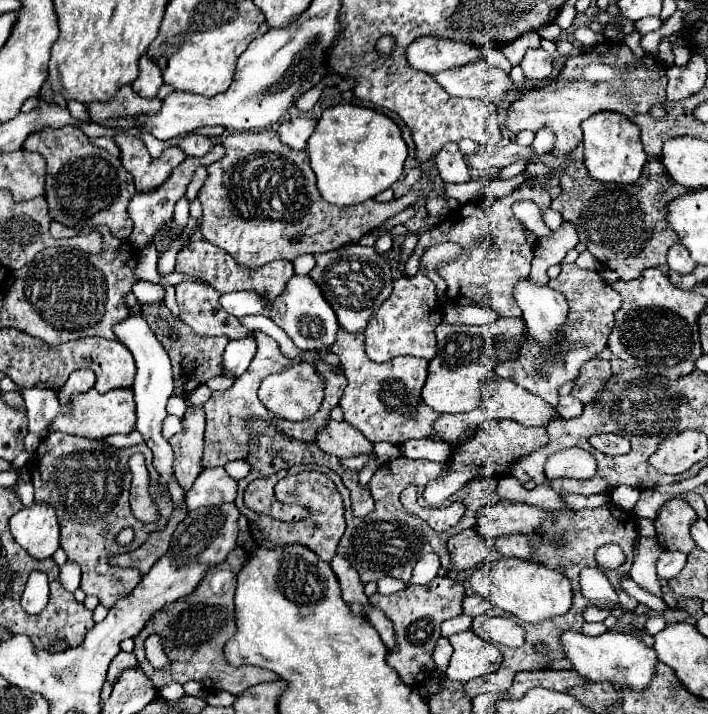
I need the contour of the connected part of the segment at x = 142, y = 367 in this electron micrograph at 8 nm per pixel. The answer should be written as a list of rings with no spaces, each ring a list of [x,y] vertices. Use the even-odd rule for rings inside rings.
[[[136,312],[130,314],[124,322],[118,322],[114,328],[116,338],[132,352],[134,360],[136,360],[136,380],[134,380],[134,400],[136,400],[136,430],[144,436],[148,448],[154,452],[153,465],[162,476],[162,482],[166,484],[170,474],[174,472],[172,468],[172,448],[168,446],[168,440],[160,434],[162,430],[162,422],[166,418],[166,402],[174,392],[174,382],[172,382],[172,364],[170,358],[166,354],[166,350],[162,348],[162,344],[156,340],[156,336],[152,334],[152,330],[148,328],[146,320]]]

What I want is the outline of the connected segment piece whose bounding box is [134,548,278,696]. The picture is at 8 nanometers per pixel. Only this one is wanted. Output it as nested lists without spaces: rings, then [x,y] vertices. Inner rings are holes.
[[[244,548],[232,550],[232,554],[228,554],[228,558],[222,564],[208,568],[204,578],[200,580],[200,586],[196,586],[196,590],[192,594],[180,598],[172,606],[164,606],[162,610],[154,612],[148,626],[144,626],[144,630],[138,634],[134,654],[136,654],[142,670],[148,674],[148,678],[152,678],[156,688],[166,686],[170,682],[184,684],[188,680],[196,680],[210,692],[226,690],[236,696],[236,694],[242,694],[248,686],[278,680],[278,676],[274,672],[268,672],[264,668],[256,668],[256,666],[236,668],[236,666],[228,666],[228,662],[224,662],[222,646],[236,632],[234,604],[232,604],[234,588],[236,588],[236,574],[238,574],[240,566],[244,566],[246,558],[248,558],[248,552]],[[152,634],[158,634],[162,638],[162,646],[170,660],[168,668],[152,668],[152,664],[144,658],[144,642]]]

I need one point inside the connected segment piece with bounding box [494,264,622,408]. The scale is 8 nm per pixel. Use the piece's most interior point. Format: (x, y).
(540, 369)

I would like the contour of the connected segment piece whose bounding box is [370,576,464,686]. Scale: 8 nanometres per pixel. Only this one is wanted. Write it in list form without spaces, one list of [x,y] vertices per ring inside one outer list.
[[[436,576],[432,582],[424,586],[410,584],[408,588],[390,596],[382,596],[378,592],[370,596],[370,602],[378,606],[380,610],[384,610],[386,616],[394,622],[398,646],[396,650],[388,652],[388,664],[398,672],[404,684],[418,686],[430,676],[430,672],[434,670],[432,652],[434,652],[436,640],[440,638],[440,626],[444,620],[462,614],[462,600],[464,600],[462,584],[448,576],[442,576],[442,578]]]

